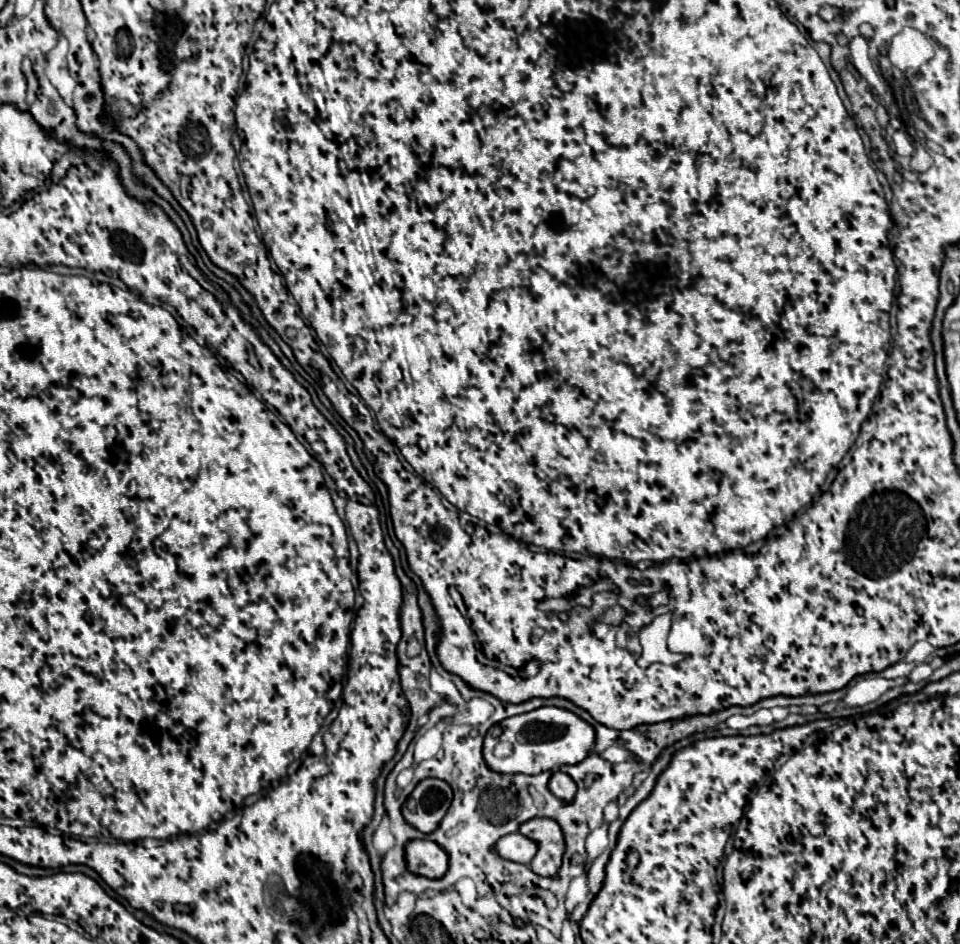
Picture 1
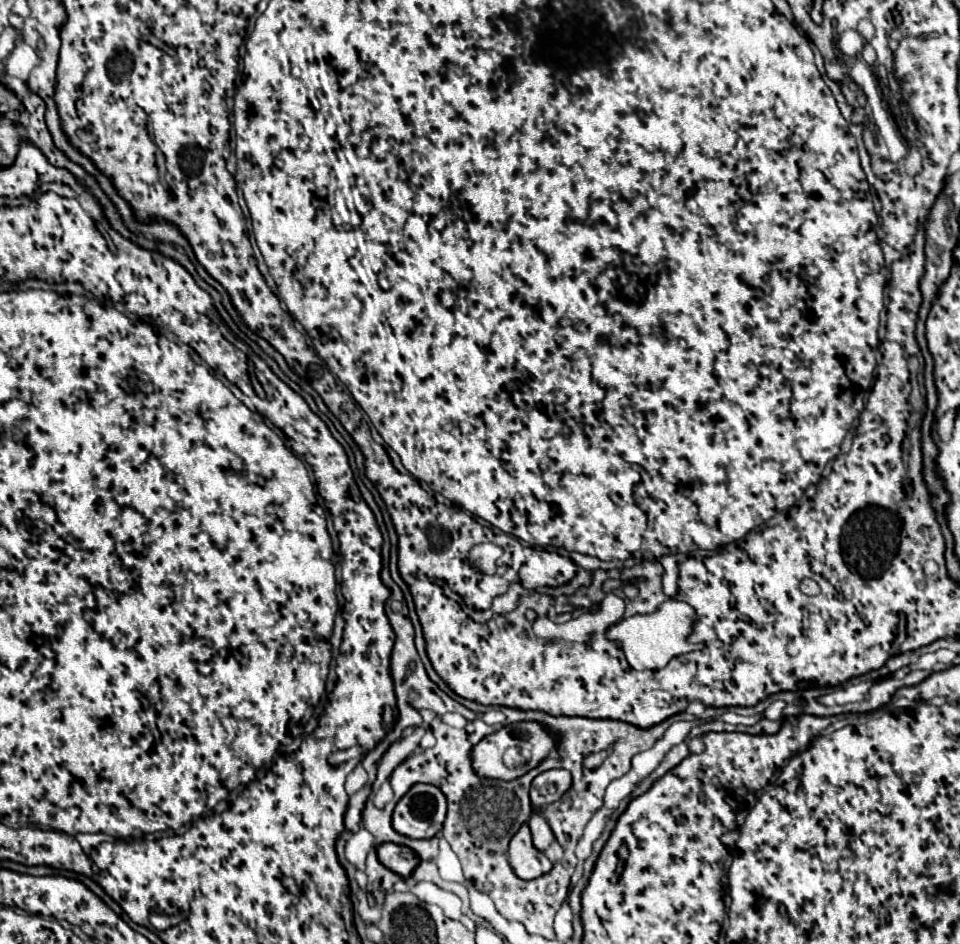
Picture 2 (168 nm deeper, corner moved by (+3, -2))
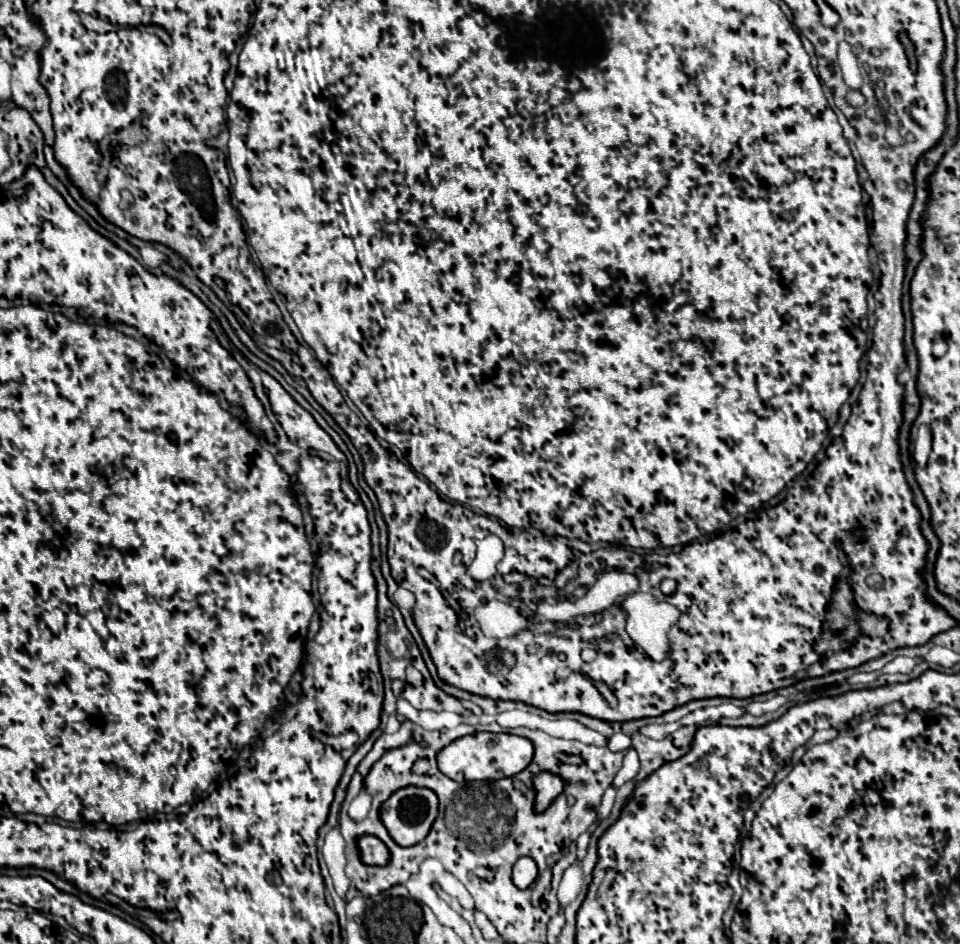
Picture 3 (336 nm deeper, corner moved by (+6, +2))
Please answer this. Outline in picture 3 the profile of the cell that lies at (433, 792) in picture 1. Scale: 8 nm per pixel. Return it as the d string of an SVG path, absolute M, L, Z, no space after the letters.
M405 786L383 802L379 816L399 846L413 846L429 834L437 818L437 796L429 788Z

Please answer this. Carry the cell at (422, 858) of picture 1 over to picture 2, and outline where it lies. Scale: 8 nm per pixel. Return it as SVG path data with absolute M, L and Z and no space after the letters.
M380 844L378 846L380 862L396 872L402 878L410 878L414 868L418 868L418 856L414 850L400 844Z

